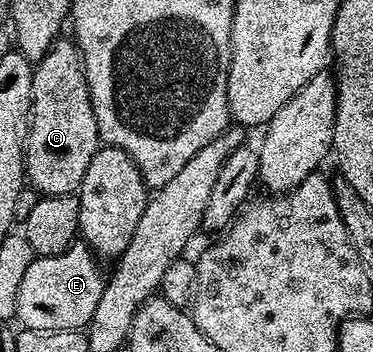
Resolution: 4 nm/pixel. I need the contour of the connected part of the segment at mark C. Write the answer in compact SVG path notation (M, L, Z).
M59 38L55 40L49 54L37 61L33 69L28 127L24 132L24 176L29 187L42 196L69 196L77 193L84 178L84 170L88 170L88 162L92 162L100 147L98 123L82 69L82 56L73 39Z

